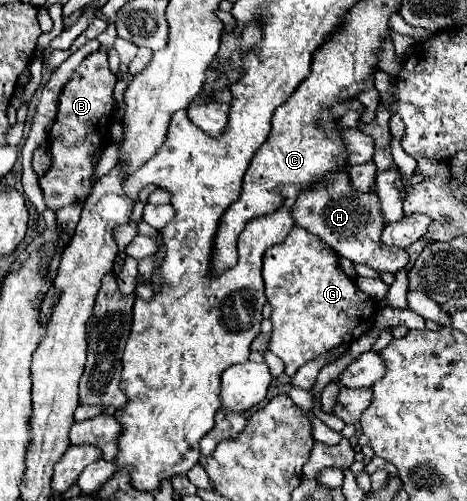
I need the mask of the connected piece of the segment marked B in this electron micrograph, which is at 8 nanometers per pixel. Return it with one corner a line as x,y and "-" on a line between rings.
94,52
80,62
72,78
62,88
56,122
50,130
52,166
48,174
40,178
44,202
54,212
70,204
86,202
86,198
90,196
90,190
96,182
94,172
98,164
98,150
106,142
108,124
112,122
112,112
116,106
112,94
116,80
118,78
108,68
106,52

